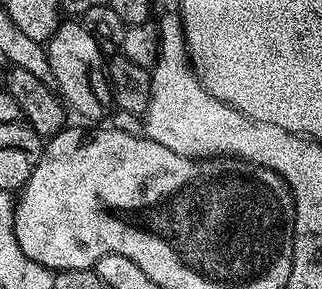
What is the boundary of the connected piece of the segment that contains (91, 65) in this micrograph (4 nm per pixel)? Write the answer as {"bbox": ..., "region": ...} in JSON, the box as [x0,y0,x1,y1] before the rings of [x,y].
{"bbox":[45,19,113,117],"region":[[[75,19],[64,20],[45,43],[49,67],[53,71],[54,88],[66,102],[83,117],[103,117],[113,105],[113,89],[107,86],[107,73],[103,70],[103,53],[99,38],[89,32],[86,25]]]}

